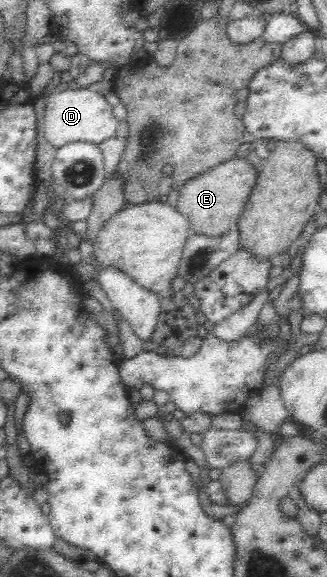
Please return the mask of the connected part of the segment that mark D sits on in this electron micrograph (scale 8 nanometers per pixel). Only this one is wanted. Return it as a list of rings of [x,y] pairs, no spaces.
[[[88,88],[68,89],[65,91],[54,92],[46,99],[46,108],[44,112],[44,138],[55,148],[62,147],[70,142],[84,141],[98,145],[106,139],[115,137],[119,122],[114,118],[112,112],[113,105],[108,103],[107,97],[102,97],[98,93]]]

